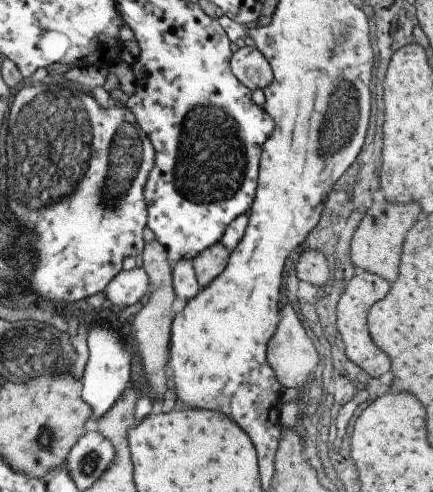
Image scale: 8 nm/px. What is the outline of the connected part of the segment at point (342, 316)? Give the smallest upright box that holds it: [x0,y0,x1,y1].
[335,271,391,378]

